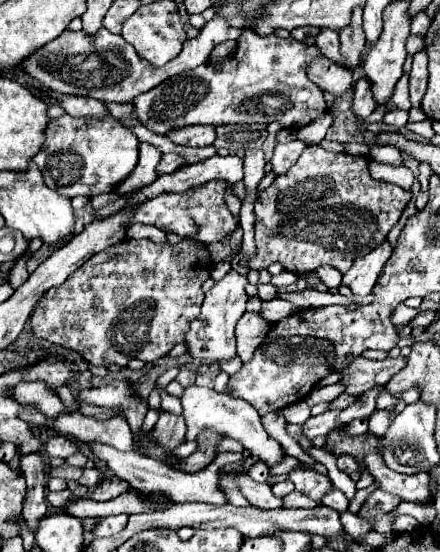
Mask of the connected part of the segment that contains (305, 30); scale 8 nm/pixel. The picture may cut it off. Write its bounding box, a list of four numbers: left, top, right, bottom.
[290,26,319,44]

